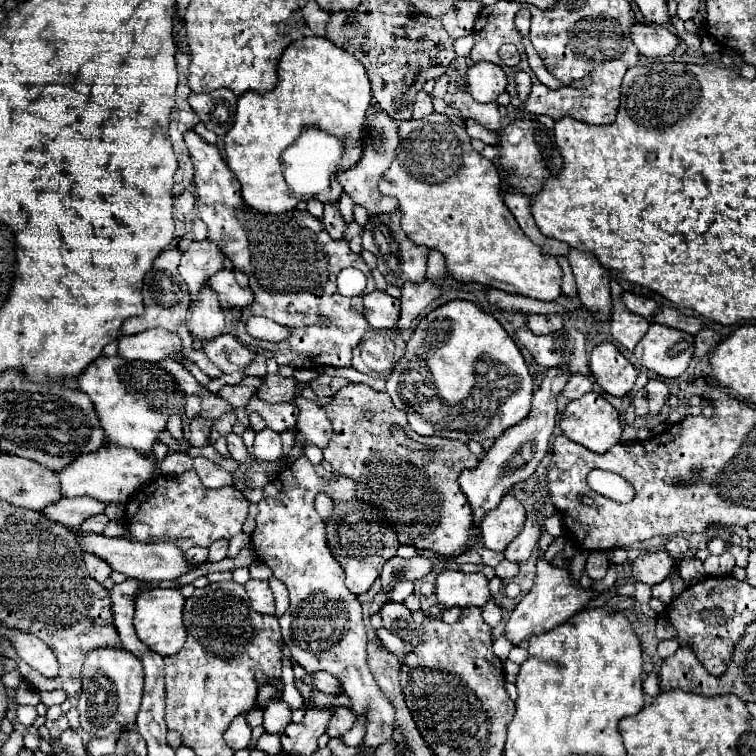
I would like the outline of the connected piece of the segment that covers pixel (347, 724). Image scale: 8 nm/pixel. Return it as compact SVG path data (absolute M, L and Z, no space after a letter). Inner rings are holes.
M336 708L334 716L330 718L326 734L330 738L340 738L342 734L346 734L354 726L354 720L356 720L356 714L352 710L348 710L348 708Z

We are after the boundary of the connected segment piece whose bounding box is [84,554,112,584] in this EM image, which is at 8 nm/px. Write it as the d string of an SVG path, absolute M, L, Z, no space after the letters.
M84 554L84 562L86 562L86 568L88 568L90 576L92 576L94 580L98 580L100 584L102 584L102 582L110 576L110 572L112 572L112 568L110 568L102 558L98 558L98 556Z

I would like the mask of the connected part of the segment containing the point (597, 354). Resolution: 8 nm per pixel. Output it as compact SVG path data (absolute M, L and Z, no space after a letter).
M600 344L590 354L590 370L604 392L624 396L634 388L638 370L614 344Z

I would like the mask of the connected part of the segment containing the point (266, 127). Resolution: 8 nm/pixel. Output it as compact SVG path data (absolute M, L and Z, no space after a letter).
M314 34L290 44L278 64L276 88L264 94L244 92L238 98L234 126L224 138L226 164L242 186L246 206L260 214L280 214L296 208L298 198L284 182L280 156L308 126L334 134L344 144L342 168L354 166L360 160L364 114L370 104L372 92L366 70L348 50Z

